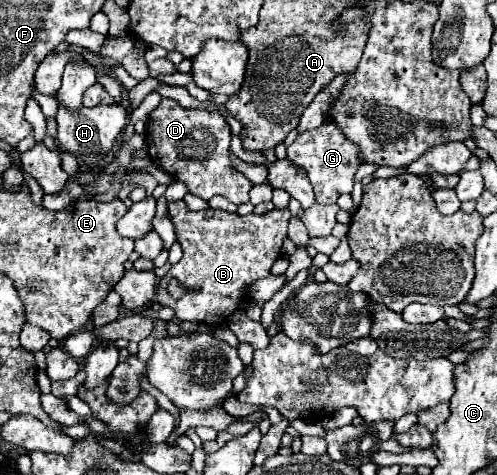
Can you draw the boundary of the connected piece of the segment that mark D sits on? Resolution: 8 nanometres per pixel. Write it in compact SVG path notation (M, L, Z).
M162 99L148 115L148 157L156 167L170 173L174 179L184 181L188 191L204 201L210 201L214 195L222 195L232 203L242 205L250 201L248 193L252 183L234 167L228 151L230 139L230 125L218 109L184 109L174 99Z

